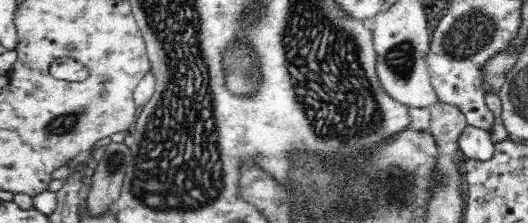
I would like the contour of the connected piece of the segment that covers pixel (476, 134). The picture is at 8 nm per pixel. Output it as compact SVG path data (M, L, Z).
M467 125L462 129L457 144L471 160L485 161L493 157L496 143L491 140L491 131Z

